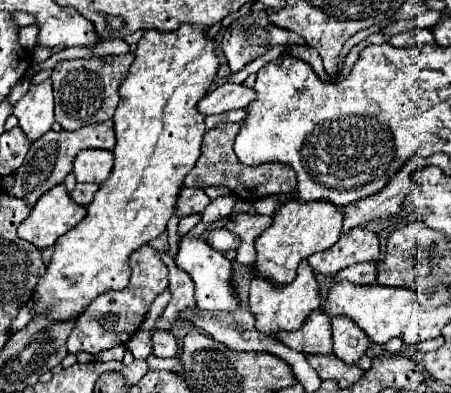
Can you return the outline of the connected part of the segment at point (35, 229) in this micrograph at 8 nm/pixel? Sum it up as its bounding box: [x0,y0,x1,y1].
[17,183,85,249]

